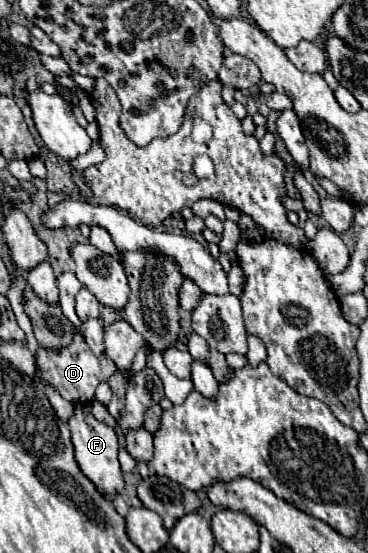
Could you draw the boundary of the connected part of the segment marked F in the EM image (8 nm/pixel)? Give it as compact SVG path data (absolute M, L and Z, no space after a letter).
M75 402L73 404L73 416L69 418L67 426L71 430L71 436L73 436L73 446L75 446L75 456L77 456L77 462L79 462L79 468L85 472L85 476L89 476L89 480L93 480L93 484L97 484L97 488L101 492L105 492L109 498L113 498L117 492L123 490L123 476L121 476L121 468L119 468L119 460L117 460L117 434L115 430L97 420L93 414L91 414L91 408L89 404L81 404L81 402Z

